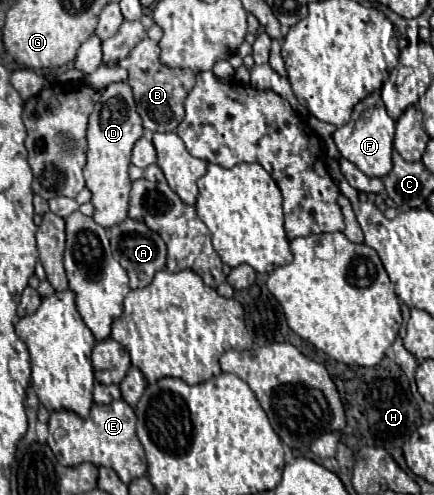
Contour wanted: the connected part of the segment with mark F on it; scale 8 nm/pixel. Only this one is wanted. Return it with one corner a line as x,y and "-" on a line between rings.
372,92
364,100
360,100
354,106
350,122
344,124
342,128
338,128
332,134
332,138
334,138
336,146
338,146
338,152
344,158
348,158
352,164
356,164
358,170
362,170
366,176
382,178
392,170
394,120
386,114
380,92

